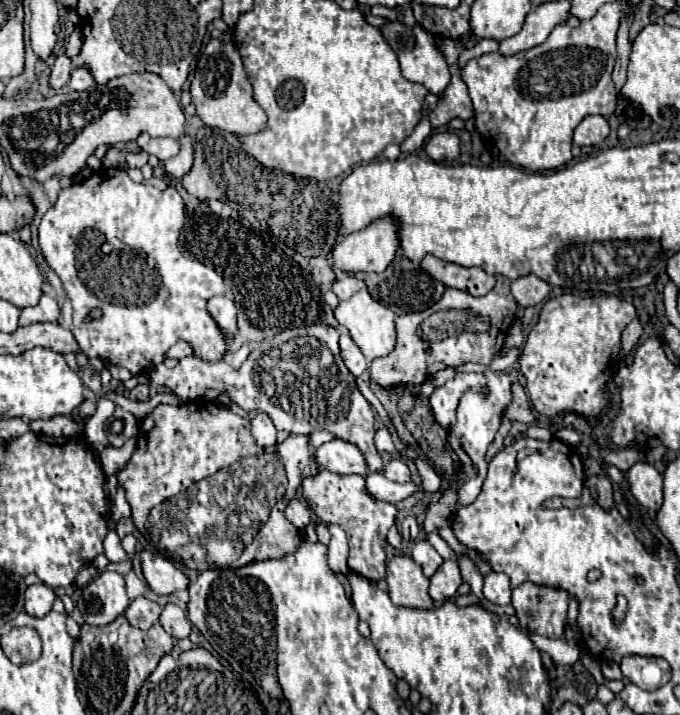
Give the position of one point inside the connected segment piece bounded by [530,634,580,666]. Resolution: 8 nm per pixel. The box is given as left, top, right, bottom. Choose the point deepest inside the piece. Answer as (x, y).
(563, 654)

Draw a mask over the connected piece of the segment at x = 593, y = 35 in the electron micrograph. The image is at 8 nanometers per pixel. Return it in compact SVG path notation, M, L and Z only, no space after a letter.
M604 4L594 18L582 20L578 28L570 28L568 24L556 26L548 40L532 50L512 56L490 52L468 60L468 64L462 68L462 80L466 82L476 108L476 128L492 156L504 164L522 166L530 172L558 170L572 160L570 148L574 128L586 116L610 116L616 110L616 92L610 74L616 62L618 22L622 22L622 6Z

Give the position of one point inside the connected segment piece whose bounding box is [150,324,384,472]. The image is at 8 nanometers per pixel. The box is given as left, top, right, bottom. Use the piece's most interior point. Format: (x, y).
(298, 378)

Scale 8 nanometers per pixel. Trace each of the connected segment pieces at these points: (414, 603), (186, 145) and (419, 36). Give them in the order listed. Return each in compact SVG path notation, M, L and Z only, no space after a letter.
M396 556L388 562L388 594L396 606L430 610L434 606L428 586L430 580L422 568L408 556Z
M182 136L182 138L180 138L180 154L178 154L176 158L168 160L168 162L162 162L162 166L164 166L164 170L166 170L170 176L174 176L176 180L180 180L180 178L184 178L184 176L190 172L192 154L194 154L194 150L192 150L192 140L190 140L190 136Z
M388 20L388 24L384 24L380 30L382 30L382 36L386 38L386 42L390 44L390 48L396 52L396 56L400 60L402 76L410 82L426 86L430 92L440 96L444 92L444 88L448 86L448 82L450 82L450 72L448 72L446 58L438 52L436 44L434 44L434 36L418 24L406 26L398 20Z

